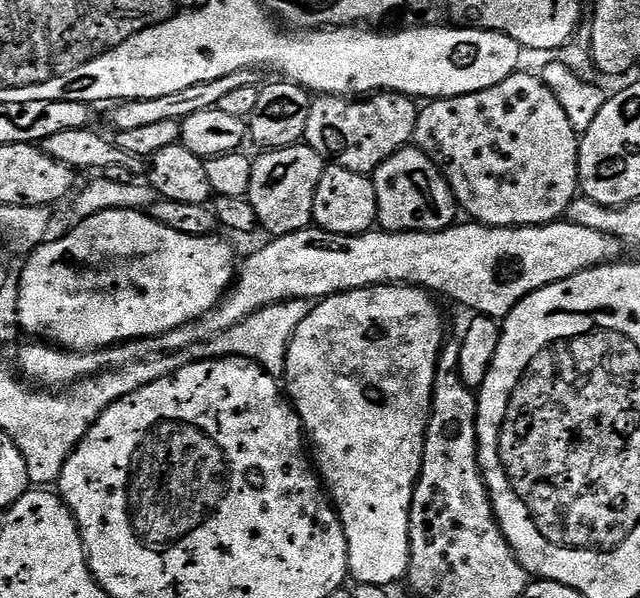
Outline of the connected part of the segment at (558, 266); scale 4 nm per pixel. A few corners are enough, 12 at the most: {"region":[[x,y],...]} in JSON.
{"region":[[565,221],[271,238],[217,307],[104,351],[30,341],[65,389],[183,351],[289,299],[383,285],[502,321],[524,297],[623,258]]}

